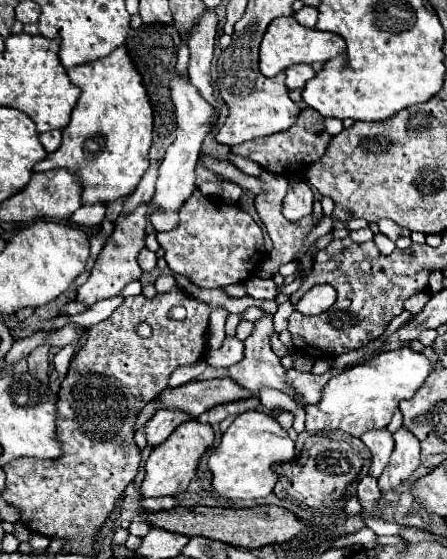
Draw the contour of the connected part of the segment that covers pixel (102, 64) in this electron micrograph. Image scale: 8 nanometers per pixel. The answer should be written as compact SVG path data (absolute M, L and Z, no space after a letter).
M117 47L111 55L103 59L95 59L91 63L83 63L67 71L69 79L81 89L81 97L71 113L71 123L63 129L63 141L57 151L49 153L43 161L39 161L33 171L47 171L67 167L71 173L83 179L83 203L111 203L119 197L125 197L135 191L141 177L149 167L149 147L153 135L153 105L147 95L147 87L135 63L127 55L127 47Z

